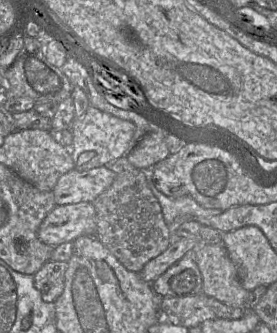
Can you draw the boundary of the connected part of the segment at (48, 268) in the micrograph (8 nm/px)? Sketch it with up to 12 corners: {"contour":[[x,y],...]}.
{"contour":[[49,260],[33,275],[43,301],[64,290],[67,262]]}

